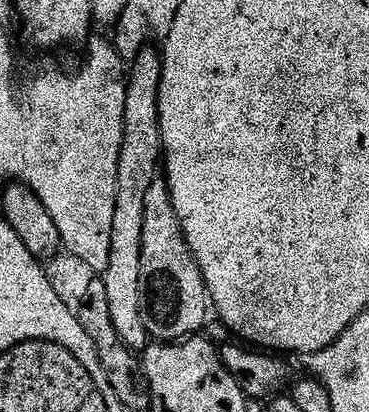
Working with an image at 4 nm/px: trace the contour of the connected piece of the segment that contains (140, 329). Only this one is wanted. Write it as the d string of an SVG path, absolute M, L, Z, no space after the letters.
M155 48L143 49L135 60L130 63L126 73L128 86L126 87L126 115L124 116L124 134L122 135L122 147L118 155L118 167L116 168L116 202L114 203L114 231L110 231L110 263L105 267L102 279L106 283L106 295L110 302L110 319L114 319L114 327L126 343L136 354L143 354L150 344L150 338L146 327L142 323L142 299L140 298L140 276L142 275L142 219L146 219L146 193L158 179L158 173L162 165L162 135L160 134L160 112L158 111L158 99L160 98L160 84L162 83L162 71L164 63L159 52Z

